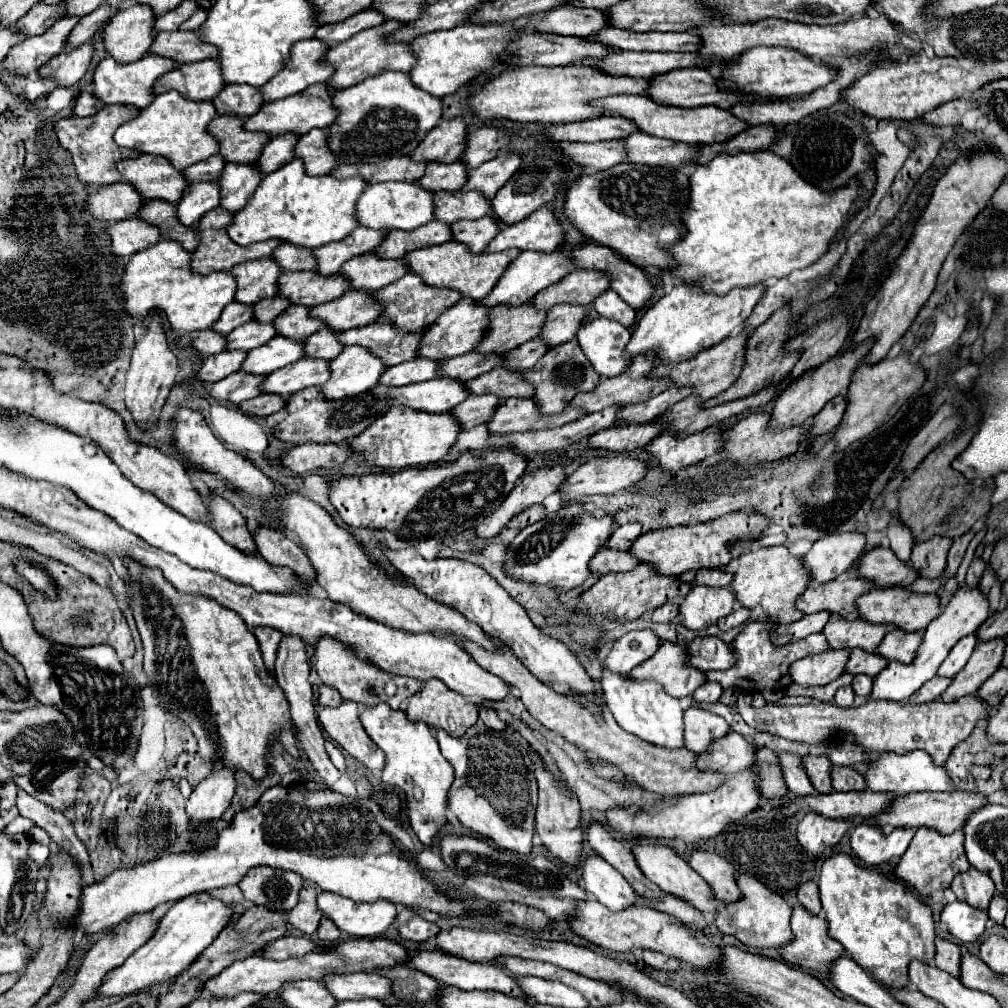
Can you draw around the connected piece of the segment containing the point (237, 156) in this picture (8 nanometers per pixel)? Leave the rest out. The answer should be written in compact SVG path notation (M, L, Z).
M217 116L211 120L211 132L219 136L221 154L229 162L255 162L263 152L263 144L269 142L269 136L263 132L245 130L243 116Z

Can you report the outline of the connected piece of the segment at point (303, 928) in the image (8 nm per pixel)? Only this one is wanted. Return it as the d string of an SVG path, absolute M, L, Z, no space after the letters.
M303 886L303 892L299 896L299 910L291 910L287 914L287 924L293 926L295 930L303 932L305 936L313 936L313 932L317 930L317 924L323 916L317 910L315 898L317 898L317 890Z

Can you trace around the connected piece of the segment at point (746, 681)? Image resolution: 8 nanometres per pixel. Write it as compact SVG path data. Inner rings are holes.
M765 618L765 620L755 620L745 624L745 628L739 632L739 636L733 640L733 648L739 656L733 668L723 670L723 672L707 672L707 680L719 680L723 688L743 688L743 690L785 690L791 684L789 676L789 666L805 656L823 652L829 648L829 642L823 632L811 634L809 638L803 638L799 642L789 642L783 646L775 646L771 642L771 632L779 626L777 620Z

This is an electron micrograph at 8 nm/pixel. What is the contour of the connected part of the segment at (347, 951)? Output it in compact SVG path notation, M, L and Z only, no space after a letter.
M353 938L347 942L341 942L337 946L331 946L321 952L309 952L301 958L289 958L283 962L277 960L263 960L261 956L251 956L245 960L233 962L229 968L225 968L221 974L211 978L205 988L211 990L215 996L231 996L239 992L261 992L261 994L277 994L285 984L303 980L303 978L313 978L313 980L323 980L327 976L335 974L351 974L351 972L371 972L375 968L389 968L399 962L407 960L407 950L391 942L387 938Z

